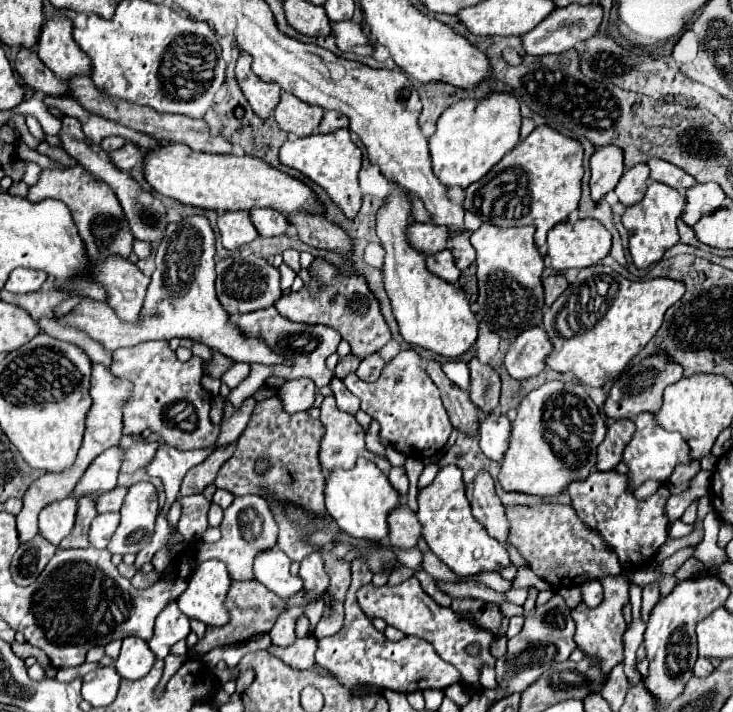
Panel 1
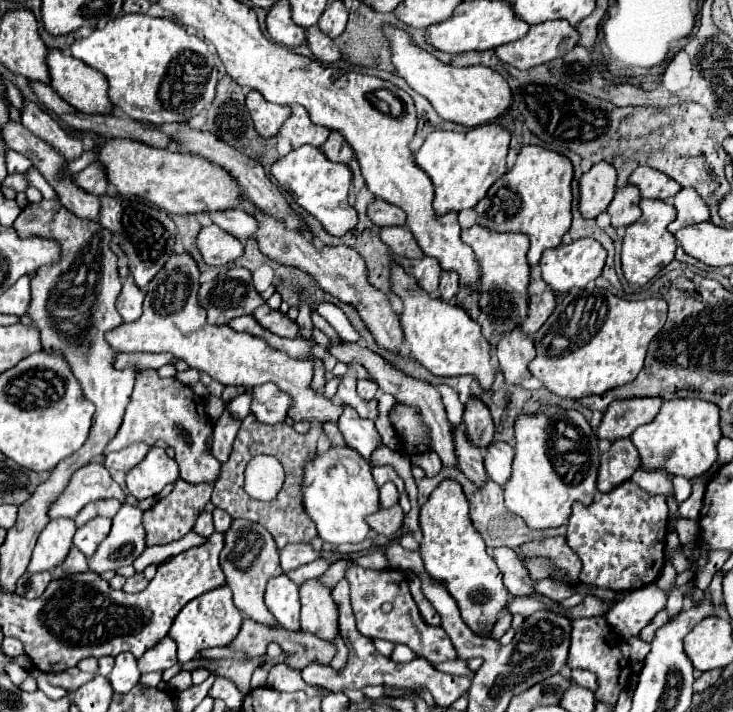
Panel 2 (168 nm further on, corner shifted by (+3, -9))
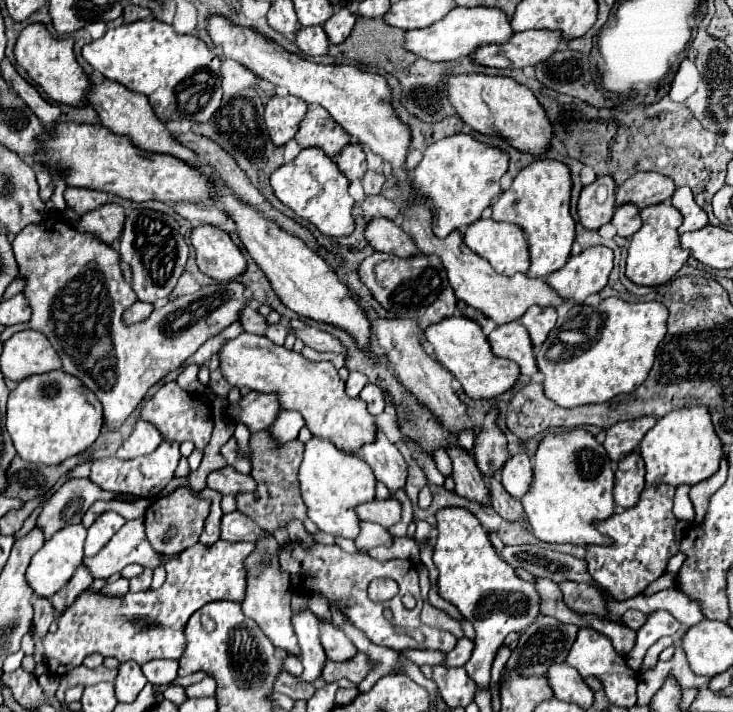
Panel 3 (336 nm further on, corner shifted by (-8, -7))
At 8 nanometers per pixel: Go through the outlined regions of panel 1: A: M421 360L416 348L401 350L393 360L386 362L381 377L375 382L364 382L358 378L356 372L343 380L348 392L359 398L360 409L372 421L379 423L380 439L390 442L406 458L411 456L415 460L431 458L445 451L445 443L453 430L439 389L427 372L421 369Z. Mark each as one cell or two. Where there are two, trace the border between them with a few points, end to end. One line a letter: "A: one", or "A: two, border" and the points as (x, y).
A: one

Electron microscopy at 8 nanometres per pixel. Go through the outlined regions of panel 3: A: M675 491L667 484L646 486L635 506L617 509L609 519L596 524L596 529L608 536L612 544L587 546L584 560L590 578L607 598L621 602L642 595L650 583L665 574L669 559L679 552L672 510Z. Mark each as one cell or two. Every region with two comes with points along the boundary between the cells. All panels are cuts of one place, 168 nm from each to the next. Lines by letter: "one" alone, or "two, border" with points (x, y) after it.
A: one

